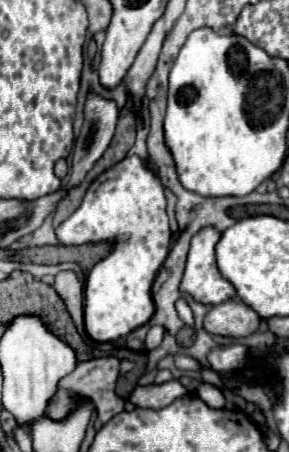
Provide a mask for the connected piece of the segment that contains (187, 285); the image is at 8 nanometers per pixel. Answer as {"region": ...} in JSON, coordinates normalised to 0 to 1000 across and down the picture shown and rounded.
{"region":[[[713,502],[664,524],[637,613],[623,626],[630,648],[664,653],[685,670],[706,675],[754,675],[817,657],[817,639],[761,608],[747,591],[740,546],[754,529],[761,511],[734,502]]]}

